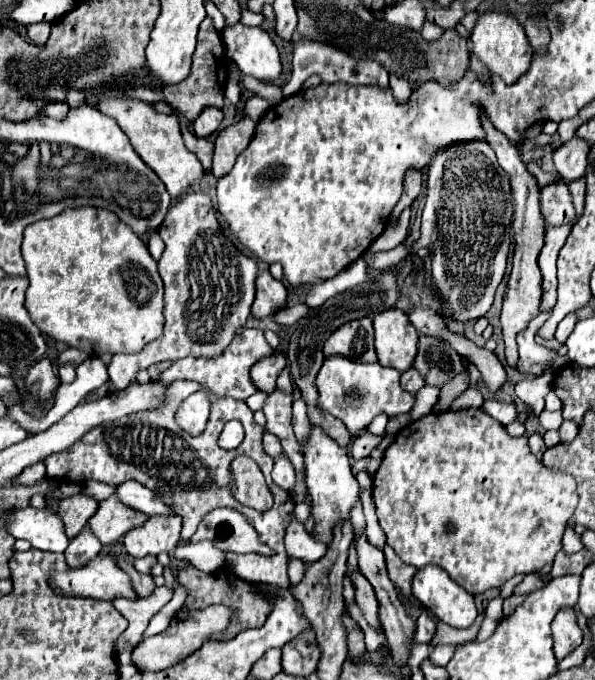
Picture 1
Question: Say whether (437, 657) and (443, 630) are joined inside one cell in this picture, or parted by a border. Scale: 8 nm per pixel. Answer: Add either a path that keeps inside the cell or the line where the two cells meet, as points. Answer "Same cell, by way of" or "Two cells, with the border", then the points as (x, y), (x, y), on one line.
Two cells, with the border (431, 648), (433, 646), (437, 646), (437, 644), (461, 644)

